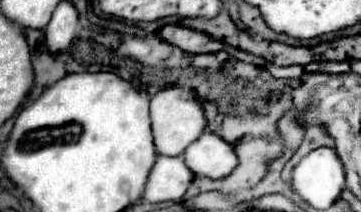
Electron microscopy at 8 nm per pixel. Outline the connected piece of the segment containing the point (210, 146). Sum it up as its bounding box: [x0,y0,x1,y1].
[181,132,237,180]

